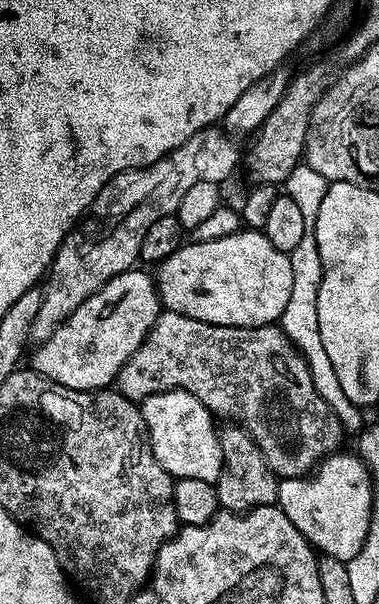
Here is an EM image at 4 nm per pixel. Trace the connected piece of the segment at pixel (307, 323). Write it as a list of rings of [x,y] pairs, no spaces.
[[[320,263],[313,265],[313,273],[301,273],[300,268],[293,268],[291,271],[291,299],[287,299],[287,307],[283,311],[279,327],[297,352],[305,358],[318,395],[325,400],[329,410],[341,421],[342,430],[349,431],[349,429],[360,427],[362,410],[353,405],[347,399],[347,395],[343,395],[343,387],[339,387],[339,378],[335,376],[335,367],[331,367],[331,359],[327,359],[327,350],[323,348],[323,339],[319,336],[317,300],[319,299],[319,283],[322,275],[323,267]]]

